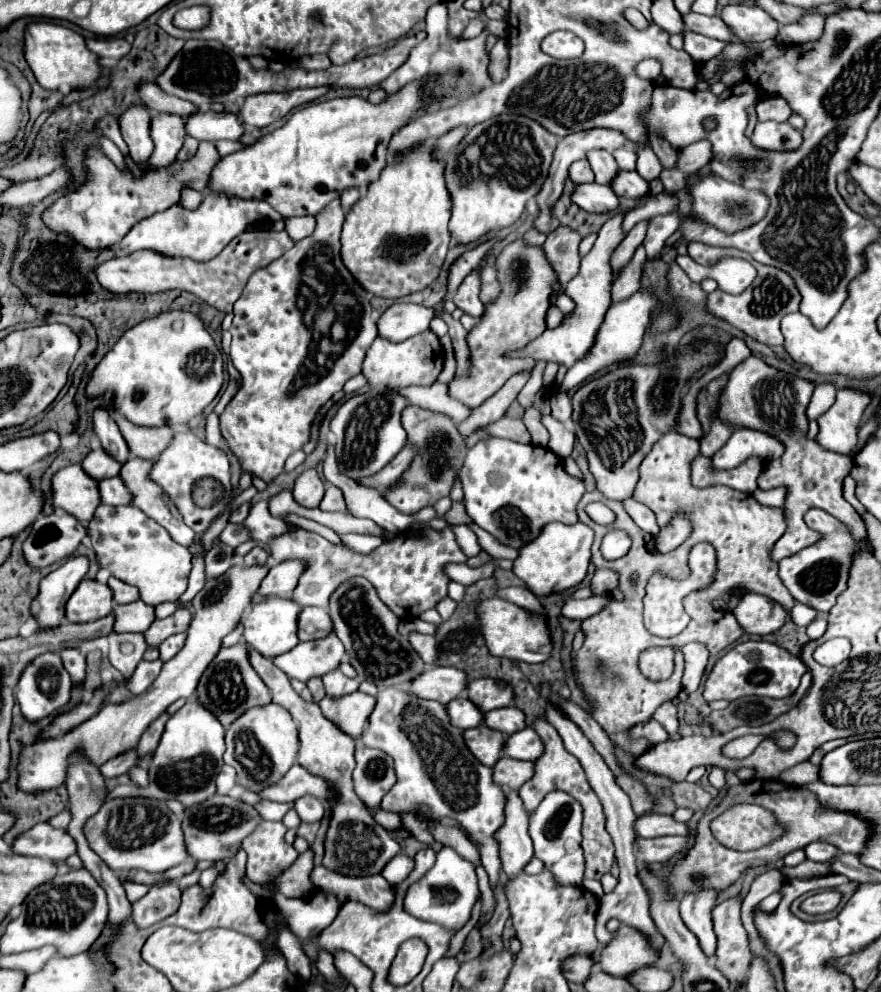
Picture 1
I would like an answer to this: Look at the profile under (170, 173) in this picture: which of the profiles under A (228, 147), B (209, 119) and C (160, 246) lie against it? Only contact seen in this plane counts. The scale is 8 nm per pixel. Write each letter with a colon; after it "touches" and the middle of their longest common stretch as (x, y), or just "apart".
A: touches (217, 150)
B: touches (207, 140)
C: touches (145, 218)

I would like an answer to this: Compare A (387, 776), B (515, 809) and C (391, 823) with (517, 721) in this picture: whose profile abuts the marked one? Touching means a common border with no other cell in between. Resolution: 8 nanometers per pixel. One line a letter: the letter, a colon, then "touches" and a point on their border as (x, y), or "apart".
A: apart
B: apart
C: apart

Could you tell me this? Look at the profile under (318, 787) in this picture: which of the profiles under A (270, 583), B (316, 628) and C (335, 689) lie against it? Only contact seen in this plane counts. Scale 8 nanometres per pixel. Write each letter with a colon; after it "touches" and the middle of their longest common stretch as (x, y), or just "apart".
A: apart
B: apart
C: apart

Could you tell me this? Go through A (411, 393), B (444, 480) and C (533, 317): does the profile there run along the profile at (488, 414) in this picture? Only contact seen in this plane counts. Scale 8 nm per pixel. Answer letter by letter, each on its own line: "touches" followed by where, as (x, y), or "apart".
A: touches (465, 419)
B: touches (459, 431)
C: touches (500, 388)

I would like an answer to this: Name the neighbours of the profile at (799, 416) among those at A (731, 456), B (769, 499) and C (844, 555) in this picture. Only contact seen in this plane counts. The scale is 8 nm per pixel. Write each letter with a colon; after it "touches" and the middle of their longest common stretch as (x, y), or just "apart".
A: touches (767, 434)
B: touches (775, 487)
C: touches (819, 531)

